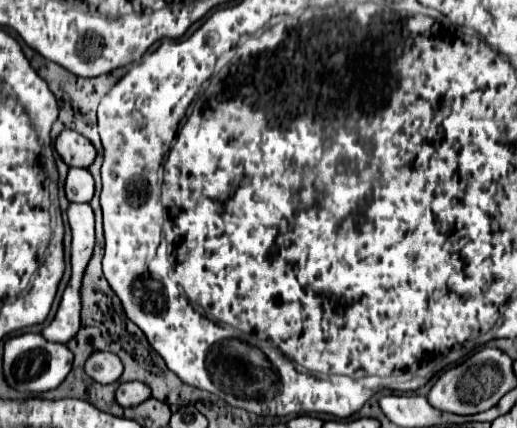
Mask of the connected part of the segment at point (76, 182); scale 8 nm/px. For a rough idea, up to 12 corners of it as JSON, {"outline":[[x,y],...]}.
{"outline":[[69,169],[69,203],[89,203],[95,181],[87,169]]}

